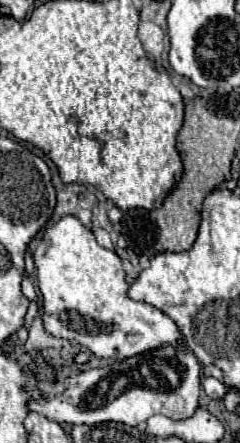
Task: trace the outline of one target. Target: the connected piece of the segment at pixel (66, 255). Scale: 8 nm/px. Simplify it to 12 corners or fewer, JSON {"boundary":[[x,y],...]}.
{"boundary":[[65,215],[33,253],[43,327],[129,359],[181,331]]}

